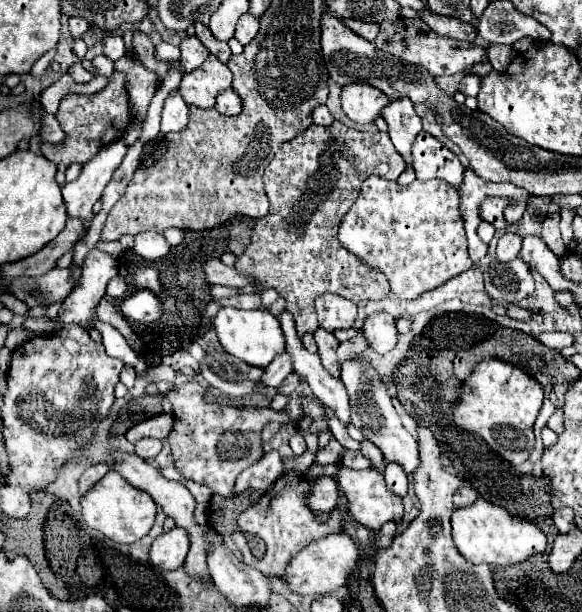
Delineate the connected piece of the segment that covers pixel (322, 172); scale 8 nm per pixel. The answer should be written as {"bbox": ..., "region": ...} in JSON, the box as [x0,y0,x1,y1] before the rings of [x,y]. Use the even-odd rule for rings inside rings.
{"bbox":[234,121,406,337],"region":[[[334,121],[328,127],[310,125],[298,137],[286,141],[280,151],[272,157],[264,171],[264,185],[270,199],[270,211],[266,217],[256,219],[256,227],[252,231],[252,241],[246,251],[236,259],[234,267],[244,273],[252,275],[260,289],[272,287],[284,297],[286,309],[292,313],[296,331],[302,337],[304,333],[316,331],[316,315],[314,315],[314,299],[318,293],[338,293],[354,303],[368,301],[368,299],[382,299],[388,295],[390,285],[386,283],[386,275],[382,271],[374,271],[366,267],[362,259],[354,253],[346,251],[342,243],[338,243],[338,227],[346,211],[352,207],[360,193],[360,185],[366,177],[378,175],[384,179],[398,179],[398,175],[406,169],[400,153],[394,149],[388,133],[366,133],[346,127],[340,121]]]}

